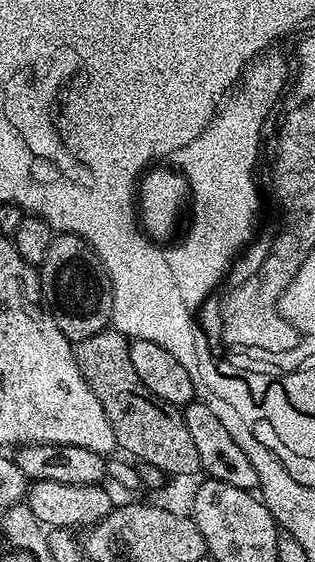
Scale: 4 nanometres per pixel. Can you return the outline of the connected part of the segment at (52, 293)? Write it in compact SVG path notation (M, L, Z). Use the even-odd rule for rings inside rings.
M57 233L47 259L39 267L41 296L53 314L59 331L70 343L91 339L99 331L110 328L113 320L113 287L101 266L97 253L82 237L74 233Z

